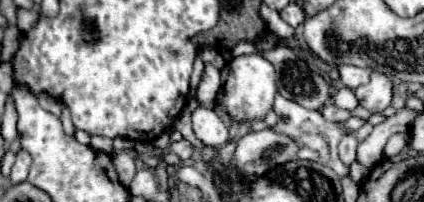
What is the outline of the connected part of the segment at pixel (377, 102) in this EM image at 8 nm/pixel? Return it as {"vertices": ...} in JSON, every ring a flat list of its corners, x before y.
{"vertices":[[373,72,369,84,359,86,355,90,355,96,359,104,367,108,371,114,383,112,391,104,391,80,381,72]]}

